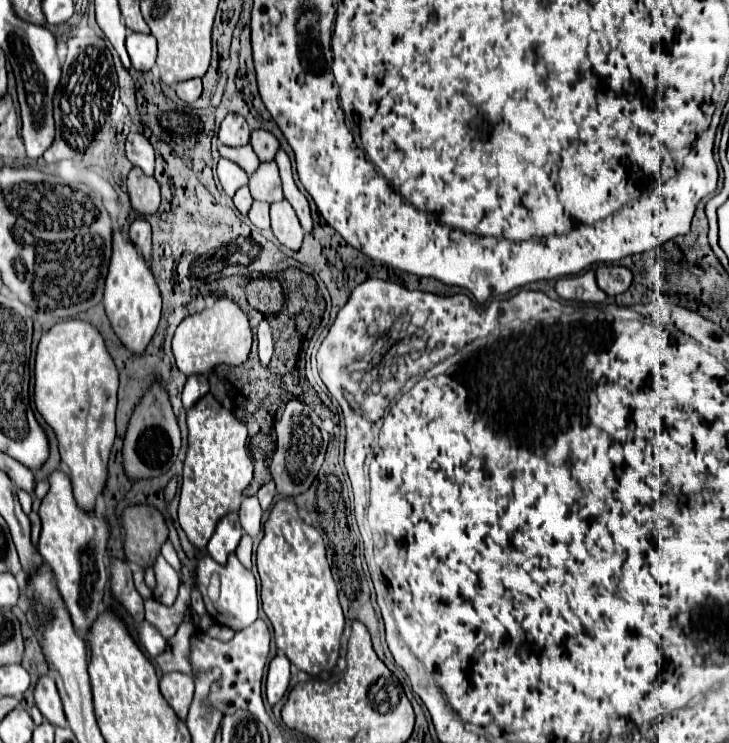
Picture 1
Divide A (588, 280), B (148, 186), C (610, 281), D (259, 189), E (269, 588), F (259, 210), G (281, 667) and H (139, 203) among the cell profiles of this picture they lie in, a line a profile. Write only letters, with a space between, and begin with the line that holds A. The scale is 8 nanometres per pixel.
A
B H
C
D
E
F
G

